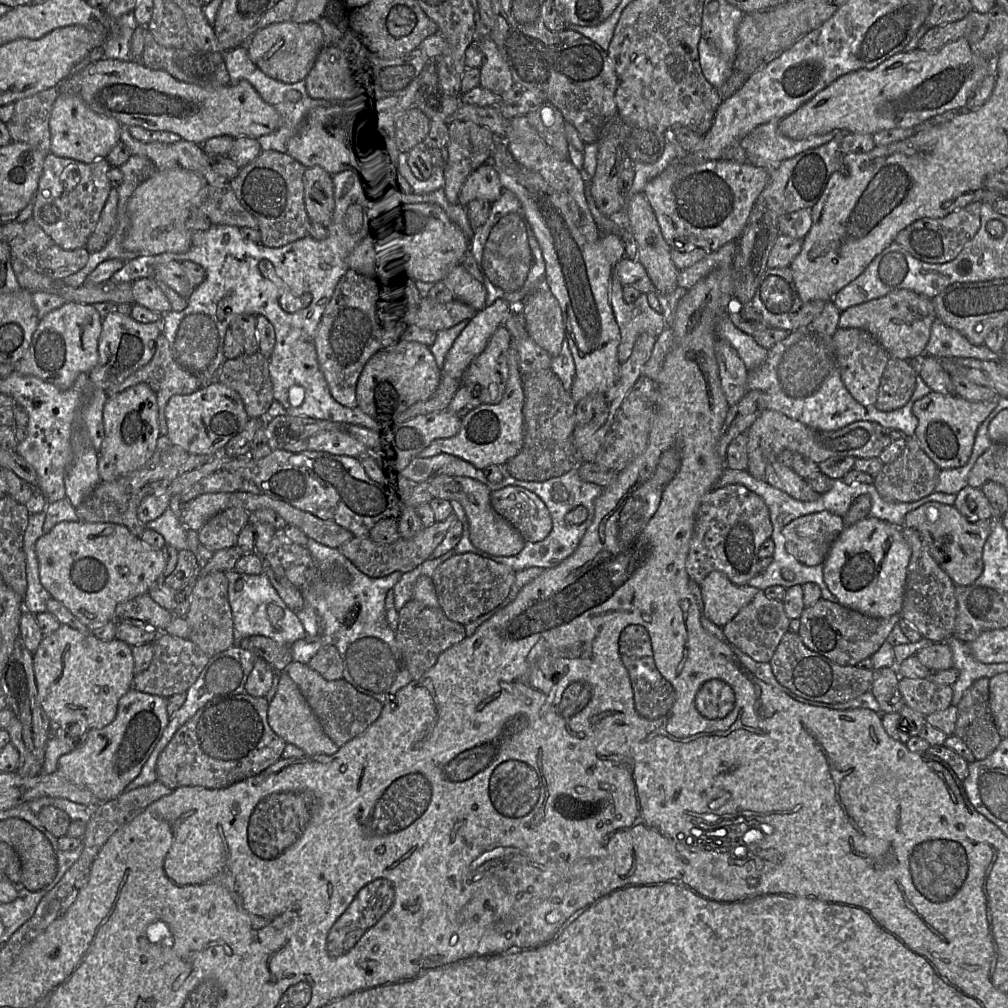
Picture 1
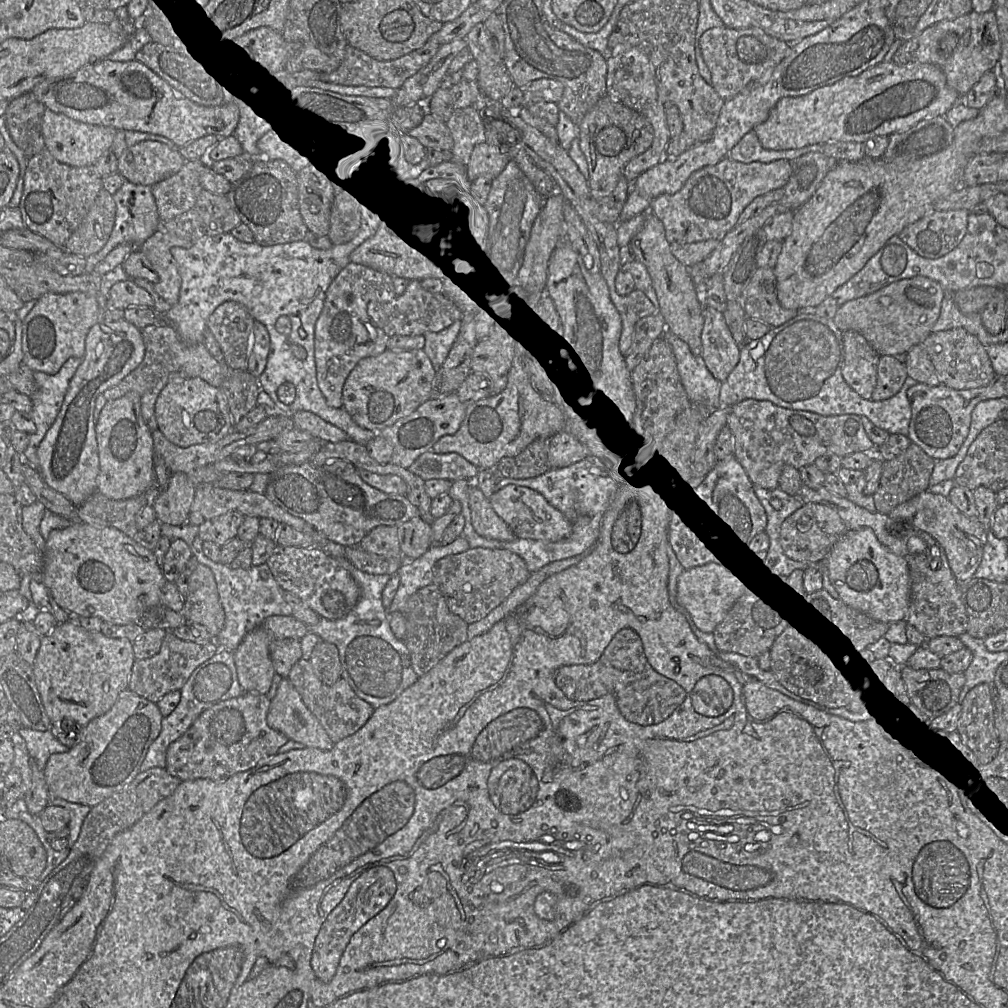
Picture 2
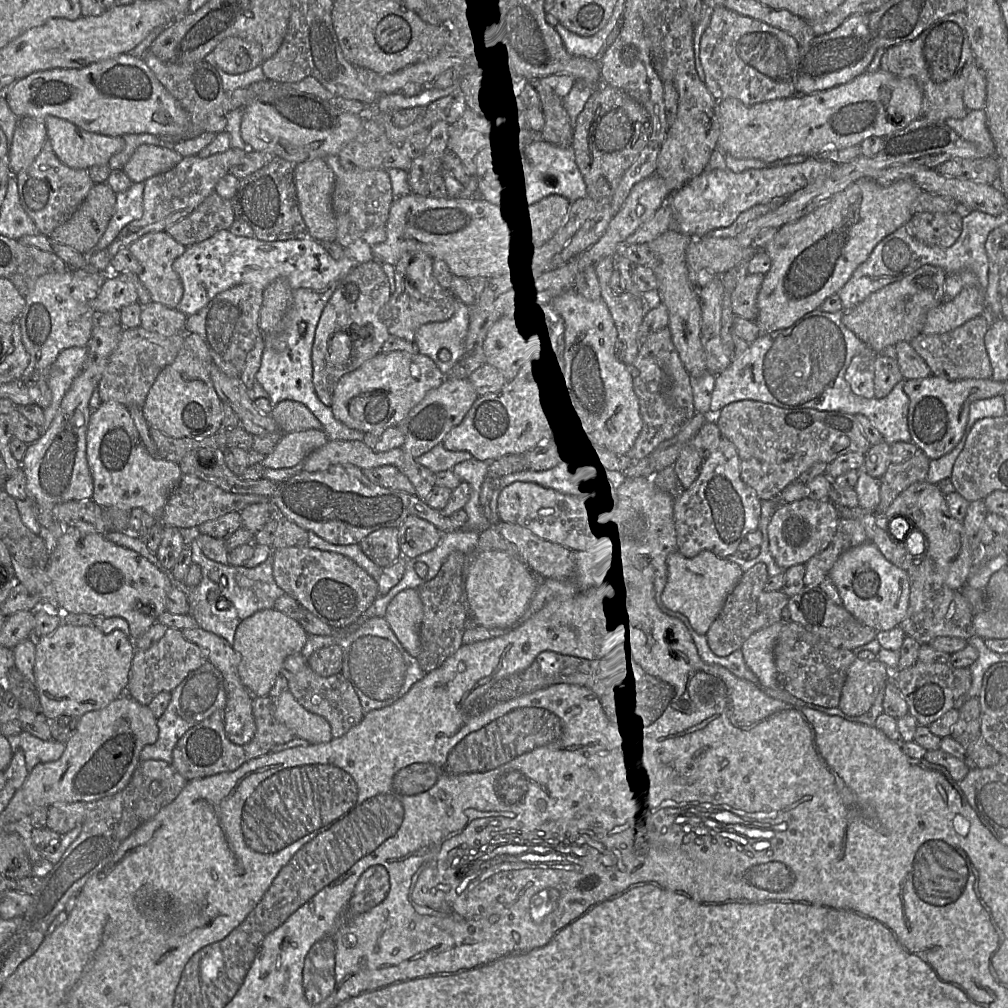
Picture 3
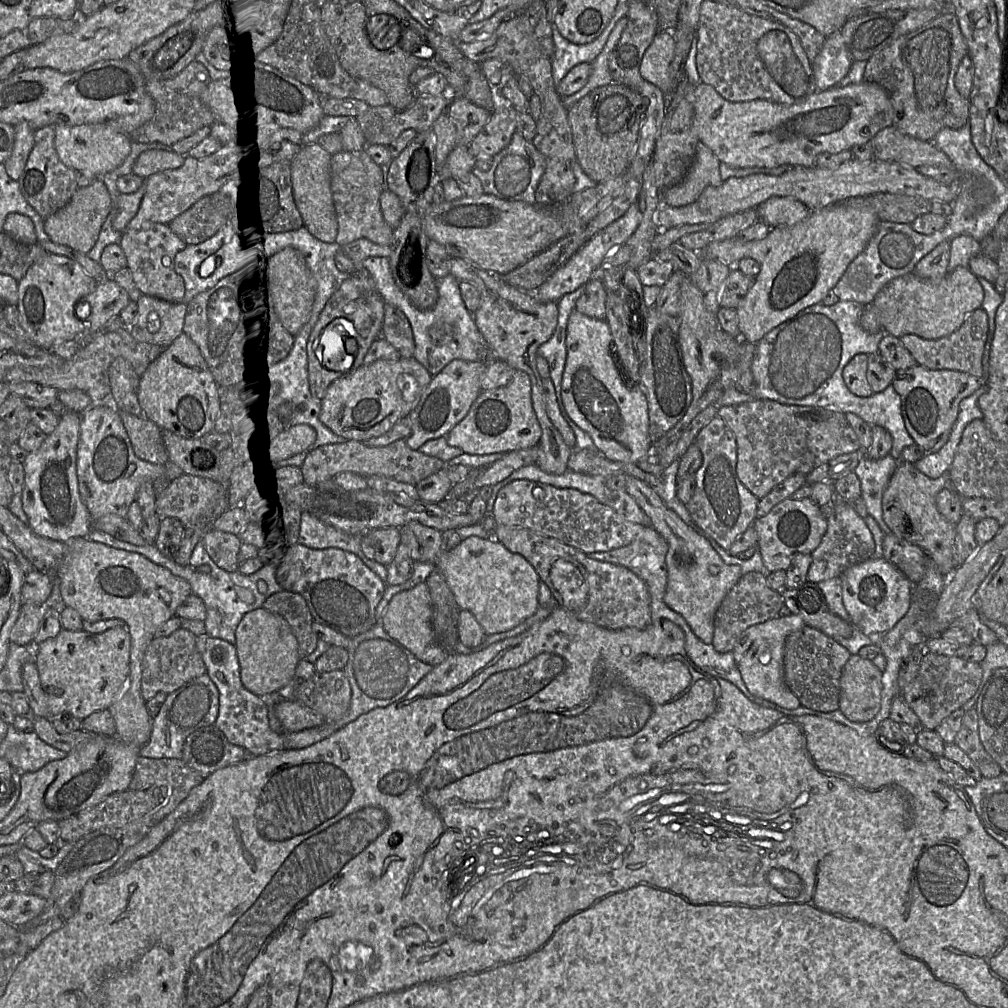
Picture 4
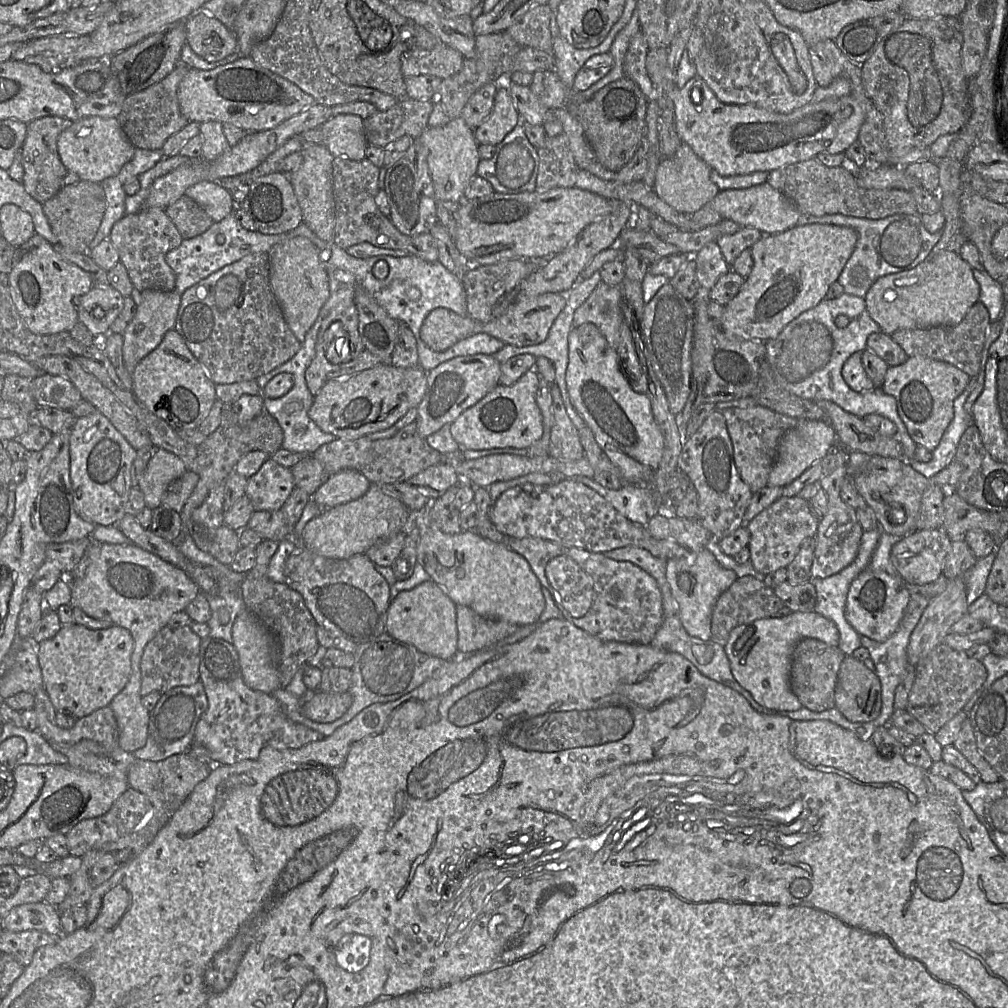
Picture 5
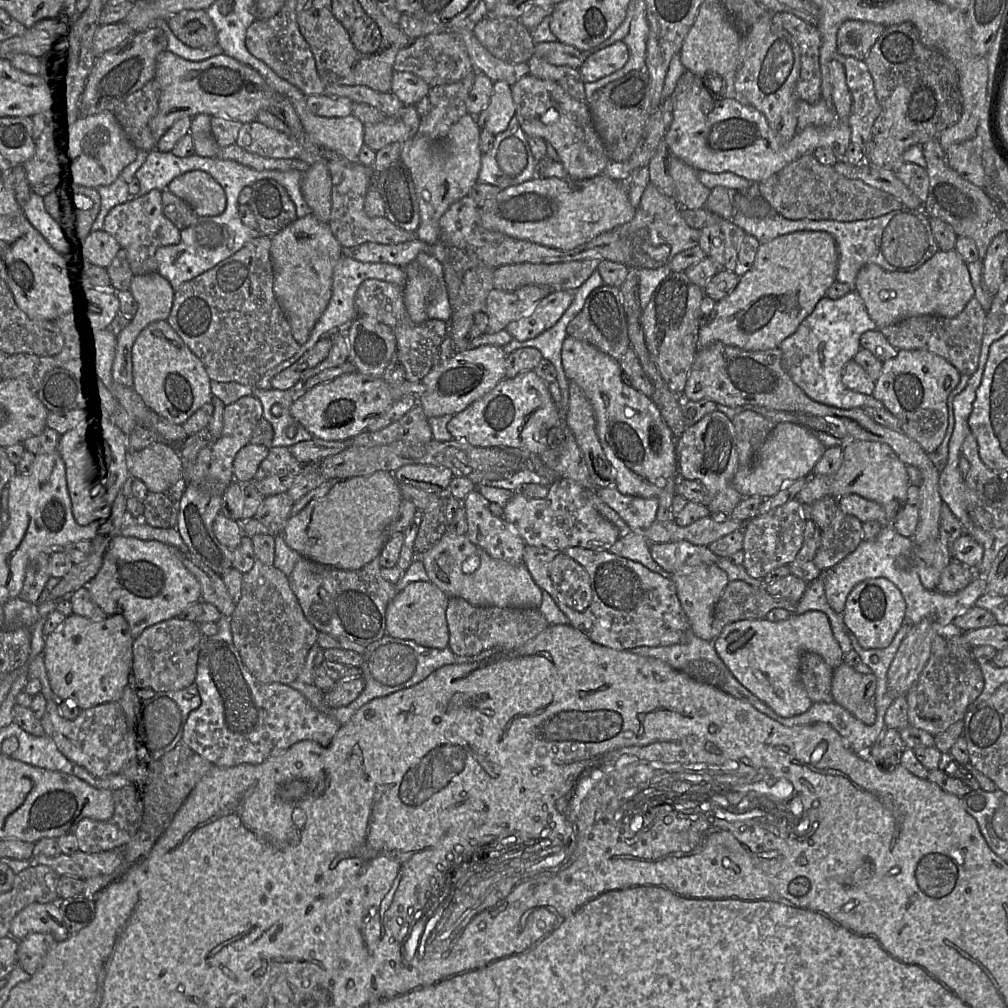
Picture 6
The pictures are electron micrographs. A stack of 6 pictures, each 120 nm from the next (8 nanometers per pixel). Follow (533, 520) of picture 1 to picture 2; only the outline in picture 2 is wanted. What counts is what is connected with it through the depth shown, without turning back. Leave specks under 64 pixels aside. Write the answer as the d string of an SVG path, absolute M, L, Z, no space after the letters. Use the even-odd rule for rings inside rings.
M508 484L490 498L496 513L510 526L518 538L556 542L570 536L572 525L565 515L553 507L539 492L522 485Z

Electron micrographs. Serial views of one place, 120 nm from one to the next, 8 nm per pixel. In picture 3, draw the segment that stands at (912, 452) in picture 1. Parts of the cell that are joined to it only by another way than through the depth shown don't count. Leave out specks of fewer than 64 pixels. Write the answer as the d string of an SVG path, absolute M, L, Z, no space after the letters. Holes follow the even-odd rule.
M918 451L902 463L890 463L881 478L877 515L884 515L889 505L910 485L926 481L930 461L922 451Z

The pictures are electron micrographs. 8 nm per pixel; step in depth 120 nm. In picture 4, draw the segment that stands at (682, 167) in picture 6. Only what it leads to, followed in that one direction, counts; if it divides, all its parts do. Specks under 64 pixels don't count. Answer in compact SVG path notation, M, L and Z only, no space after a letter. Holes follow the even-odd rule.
M699 141L694 161L683 180L662 190L662 203L672 207L695 203L707 186L722 184L723 180L719 171L721 163L711 149Z

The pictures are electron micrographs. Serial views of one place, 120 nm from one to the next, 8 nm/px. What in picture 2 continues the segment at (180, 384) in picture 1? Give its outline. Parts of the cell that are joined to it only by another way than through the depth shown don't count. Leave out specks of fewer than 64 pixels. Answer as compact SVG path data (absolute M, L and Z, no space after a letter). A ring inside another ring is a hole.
M152 324L141 330L143 342L145 344L145 355L139 366L130 372L119 384L102 393L107 402L116 400L129 392L136 392L140 397L141 414L151 431L158 430L155 417L155 403L161 390L175 378L201 378L208 384L221 387L223 381L228 377L230 368L226 363L220 363L201 344L188 345L182 341L177 331L170 324Z

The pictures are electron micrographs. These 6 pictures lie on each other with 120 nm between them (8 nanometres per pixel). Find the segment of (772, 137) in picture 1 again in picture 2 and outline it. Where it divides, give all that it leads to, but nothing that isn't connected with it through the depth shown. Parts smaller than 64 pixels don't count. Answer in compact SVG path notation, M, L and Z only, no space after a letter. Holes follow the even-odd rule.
M752 130L729 152L728 158L741 163L770 163L777 160L793 161L810 152L820 152L824 144L813 144L799 149L768 150L763 148L757 134Z

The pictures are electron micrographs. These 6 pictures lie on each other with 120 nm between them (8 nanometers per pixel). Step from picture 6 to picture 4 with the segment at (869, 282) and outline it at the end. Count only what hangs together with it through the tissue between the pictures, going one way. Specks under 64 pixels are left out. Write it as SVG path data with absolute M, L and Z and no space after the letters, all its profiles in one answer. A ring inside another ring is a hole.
M959 266L939 281L920 278L913 272L894 278L876 295L872 304L880 310L882 330L900 339L907 334L934 340L950 335L967 316L981 308L984 291L968 267Z

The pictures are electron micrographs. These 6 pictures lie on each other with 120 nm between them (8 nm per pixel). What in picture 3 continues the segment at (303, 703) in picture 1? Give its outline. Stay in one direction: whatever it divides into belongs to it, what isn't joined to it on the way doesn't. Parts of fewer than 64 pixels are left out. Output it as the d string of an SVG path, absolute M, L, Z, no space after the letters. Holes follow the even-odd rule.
M288 689L275 700L274 715L295 737L302 738L310 744L326 743L333 739L328 721L306 710Z

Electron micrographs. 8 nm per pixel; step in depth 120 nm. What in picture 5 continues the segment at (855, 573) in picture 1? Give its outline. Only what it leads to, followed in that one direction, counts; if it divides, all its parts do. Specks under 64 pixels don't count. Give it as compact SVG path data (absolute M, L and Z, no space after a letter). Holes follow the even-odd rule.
M863 570L850 585L845 616L860 635L877 642L884 642L899 628L910 599L911 593L900 577L886 572Z

